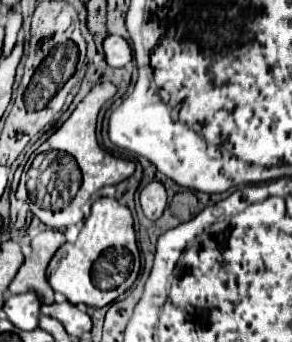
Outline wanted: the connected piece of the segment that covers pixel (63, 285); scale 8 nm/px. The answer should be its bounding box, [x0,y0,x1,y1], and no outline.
[49,198,139,308]

